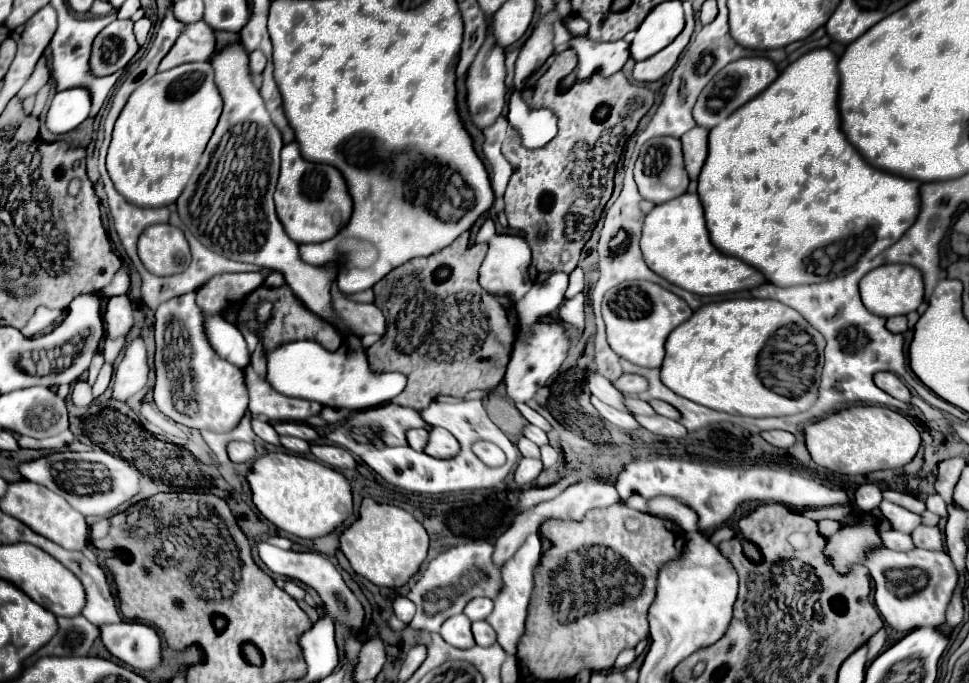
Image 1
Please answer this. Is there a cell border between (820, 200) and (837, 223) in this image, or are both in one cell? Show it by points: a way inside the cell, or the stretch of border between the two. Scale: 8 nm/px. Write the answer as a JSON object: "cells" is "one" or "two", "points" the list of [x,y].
{"cells":"one","points":[[833,220]]}

